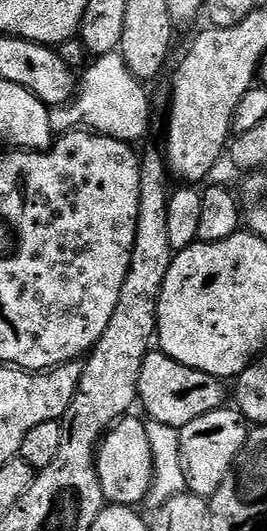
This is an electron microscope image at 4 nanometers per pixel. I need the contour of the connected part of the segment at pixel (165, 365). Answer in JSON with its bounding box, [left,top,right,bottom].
[138,348,225,430]

